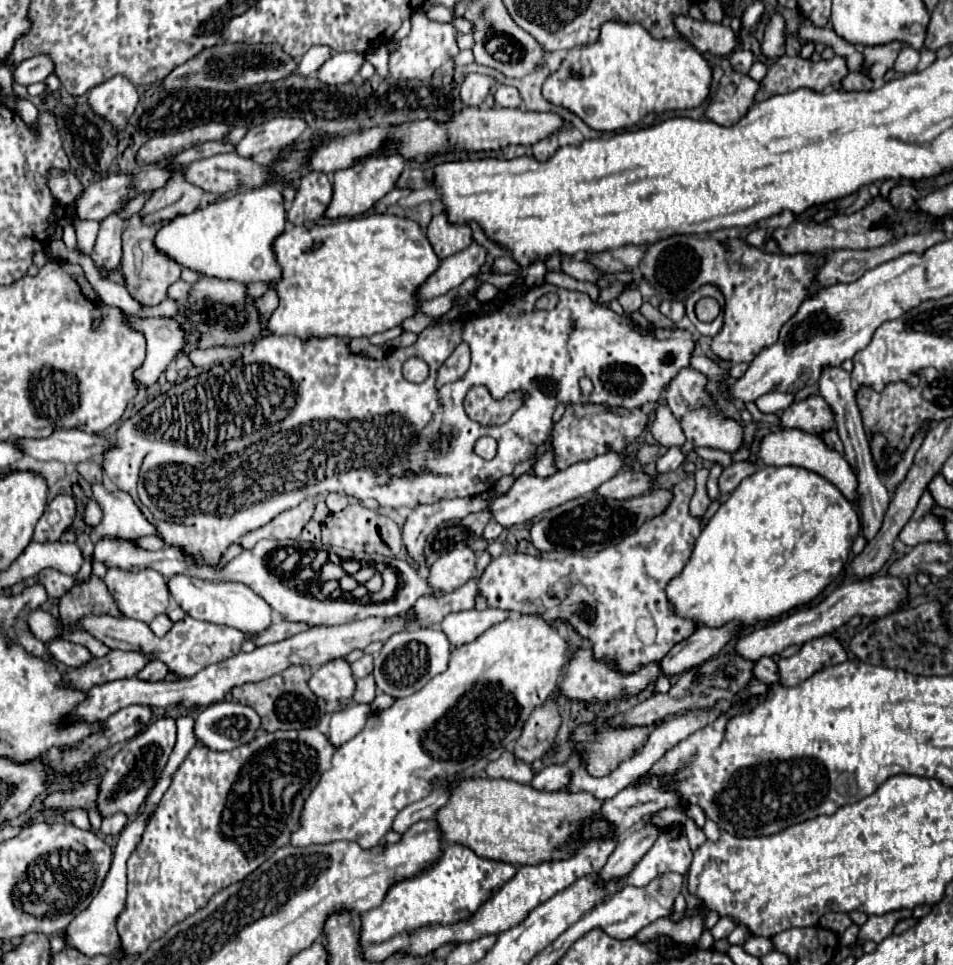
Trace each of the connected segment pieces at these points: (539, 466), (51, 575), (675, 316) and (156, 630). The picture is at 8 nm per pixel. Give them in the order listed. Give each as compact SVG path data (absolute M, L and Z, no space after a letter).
M551 448L545 450L545 454L535 462L535 474L537 476L551 476L553 472L557 472L555 464L553 464L553 452Z
M45 568L39 572L39 582L45 584L45 590L51 598L61 598L65 592L69 592L69 588L73 588L75 578L65 576L63 572L57 572L53 568Z
M661 302L659 310L663 310L663 316L667 316L669 320L673 320L675 324L679 324L681 318L685 316L683 302Z
M161 614L161 616L157 616L151 624L149 624L149 628L153 630L153 634L155 636L165 636L167 632L169 632L169 628L173 626L173 622L169 620L169 616L167 614Z

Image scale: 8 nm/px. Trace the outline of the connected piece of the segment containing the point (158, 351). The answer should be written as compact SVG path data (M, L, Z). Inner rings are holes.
M127 316L133 328L145 332L147 360L135 372L137 380L147 388L155 384L159 374L175 360L177 352L183 352L183 326L171 318L139 318Z

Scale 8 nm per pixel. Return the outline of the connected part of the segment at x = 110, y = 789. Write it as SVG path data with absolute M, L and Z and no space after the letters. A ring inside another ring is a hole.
M155 720L151 722L143 732L139 732L135 738L131 738L119 754L111 760L111 766L107 768L101 786L99 786L99 796L97 796L97 806L101 816L111 816L117 812L123 812L127 816L137 814L141 802L145 802L147 794L151 788L157 784L161 778L161 772L167 764L167 758L173 750L177 736L175 720Z

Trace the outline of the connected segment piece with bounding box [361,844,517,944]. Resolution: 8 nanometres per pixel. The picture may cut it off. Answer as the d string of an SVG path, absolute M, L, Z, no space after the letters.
M447 844L441 860L433 868L411 880L391 886L383 904L363 914L361 940L367 944L385 942L395 934L427 924L455 924L459 922L459 912L463 914L461 920L465 920L473 916L485 900L489 900L491 890L503 886L503 882L511 880L515 872L517 868L513 864L481 858L463 844Z

